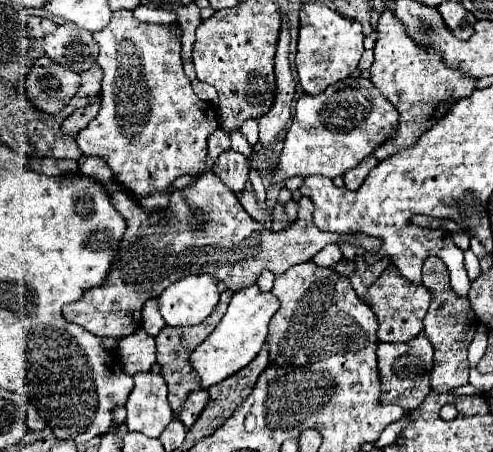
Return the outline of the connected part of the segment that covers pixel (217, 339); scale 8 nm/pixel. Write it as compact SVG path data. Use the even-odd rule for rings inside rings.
M257 285L247 287L245 291L233 293L229 309L217 329L191 353L191 365L195 373L201 379L201 387L207 389L213 383L219 383L221 379L237 373L241 367L249 365L253 357L261 351L265 339L267 339L267 327L275 311L279 309L279 303L273 293L261 293Z

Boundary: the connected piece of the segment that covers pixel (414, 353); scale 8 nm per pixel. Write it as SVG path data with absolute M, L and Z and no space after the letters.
M417 335L409 343L379 343L377 345L379 361L379 379L381 379L381 397L379 403L393 403L405 411L417 409L429 395L429 371L433 365L433 347L425 335Z

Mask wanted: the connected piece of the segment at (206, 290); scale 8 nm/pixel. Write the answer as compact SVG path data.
M189 275L161 293L159 311L167 325L185 327L205 321L217 303L217 283L209 275Z

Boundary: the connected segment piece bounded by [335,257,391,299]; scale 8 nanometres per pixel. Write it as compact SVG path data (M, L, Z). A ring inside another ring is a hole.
M357 257L357 259L341 259L335 265L335 271L349 277L353 289L357 291L357 295L363 299L365 297L365 289L391 265L391 259L381 259L373 265L369 265L365 259Z

